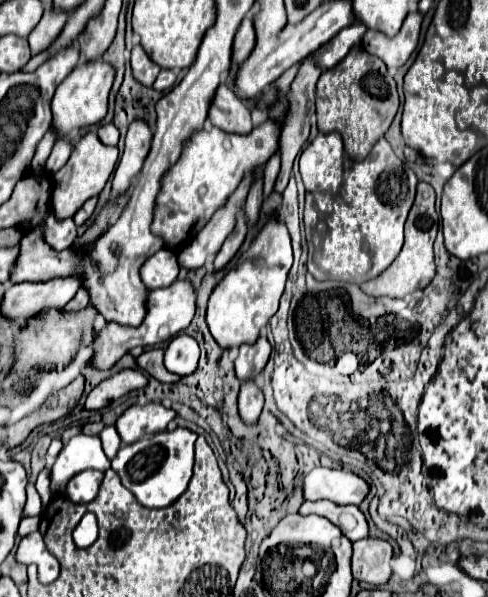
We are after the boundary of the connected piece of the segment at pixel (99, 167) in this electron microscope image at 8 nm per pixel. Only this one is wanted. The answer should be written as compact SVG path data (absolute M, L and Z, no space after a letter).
M87 132L75 144L67 164L59 172L53 174L53 208L55 208L55 214L61 218L73 216L83 206L83 202L87 198L99 196L105 182L113 174L115 164L117 164L117 148L101 144L101 140L97 138L95 132Z

